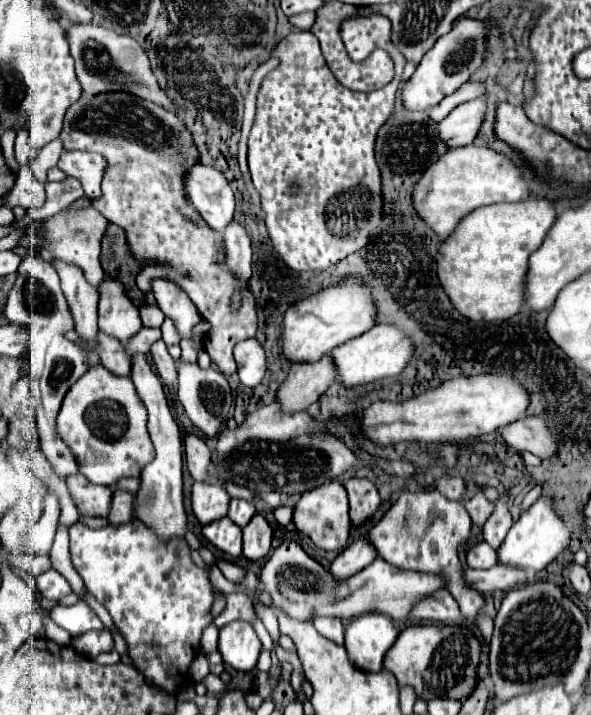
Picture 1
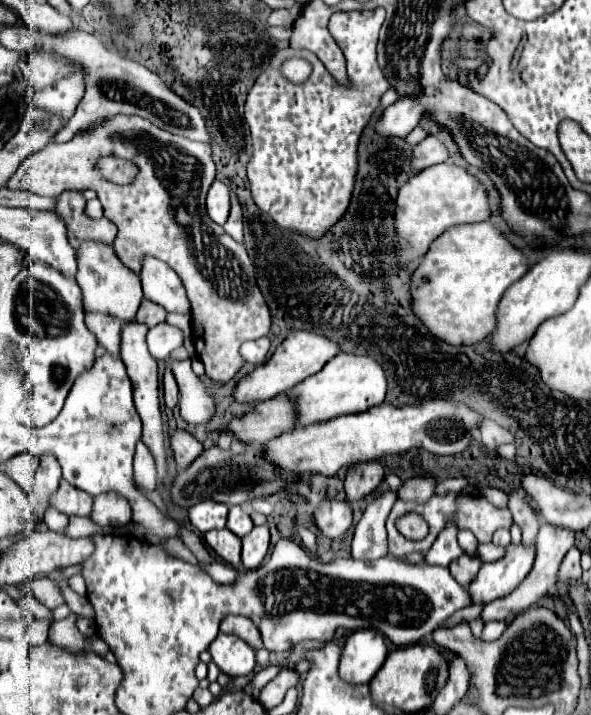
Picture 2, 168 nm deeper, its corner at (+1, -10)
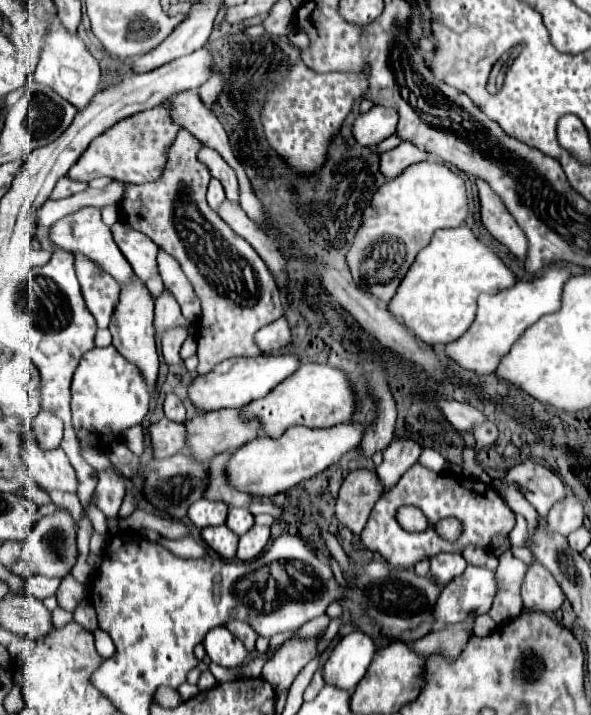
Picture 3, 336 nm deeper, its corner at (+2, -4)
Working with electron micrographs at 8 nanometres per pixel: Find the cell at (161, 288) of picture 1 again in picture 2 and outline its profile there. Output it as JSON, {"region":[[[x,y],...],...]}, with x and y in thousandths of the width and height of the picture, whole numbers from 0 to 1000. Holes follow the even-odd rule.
{"region":[[[245,358],[239,366],[239,397],[245,417],[272,425],[283,436],[320,436],[313,403],[293,375],[269,366],[259,358]]]}

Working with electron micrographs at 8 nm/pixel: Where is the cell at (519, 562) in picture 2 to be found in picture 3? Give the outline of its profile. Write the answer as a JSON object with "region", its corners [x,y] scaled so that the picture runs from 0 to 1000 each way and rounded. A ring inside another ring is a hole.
{"region":[[[792,792],[782,806],[748,822],[738,842],[738,867],[768,873],[792,862],[822,859],[839,828],[839,800],[816,792]]]}

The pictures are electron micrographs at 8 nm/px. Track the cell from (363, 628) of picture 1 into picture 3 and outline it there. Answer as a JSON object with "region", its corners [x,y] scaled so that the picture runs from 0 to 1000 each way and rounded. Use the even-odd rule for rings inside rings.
{"region":[[[602,881],[585,887],[558,912],[548,929],[548,951],[569,962],[599,968],[613,945],[619,943],[629,920],[636,915],[633,895]]]}

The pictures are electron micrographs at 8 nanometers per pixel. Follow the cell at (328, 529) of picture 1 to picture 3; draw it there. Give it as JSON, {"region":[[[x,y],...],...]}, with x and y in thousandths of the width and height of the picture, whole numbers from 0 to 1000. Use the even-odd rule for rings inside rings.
{"region":[[[602,657],[589,663],[589,671],[582,671],[575,683],[575,694],[569,702],[569,724],[579,736],[596,741],[599,747],[609,747],[619,736],[619,724],[626,722],[626,713],[633,710],[640,691],[646,688],[646,680],[633,660],[626,657]]]}

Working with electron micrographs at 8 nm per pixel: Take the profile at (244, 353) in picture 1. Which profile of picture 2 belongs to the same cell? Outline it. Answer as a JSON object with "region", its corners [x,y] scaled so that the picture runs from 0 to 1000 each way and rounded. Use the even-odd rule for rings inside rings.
{"region":[[[452,470],[445,473],[435,473],[435,476],[425,476],[425,478],[415,478],[408,484],[408,495],[411,501],[428,509],[428,512],[438,512],[452,503],[452,495],[455,495],[455,484],[459,484],[459,476]]]}

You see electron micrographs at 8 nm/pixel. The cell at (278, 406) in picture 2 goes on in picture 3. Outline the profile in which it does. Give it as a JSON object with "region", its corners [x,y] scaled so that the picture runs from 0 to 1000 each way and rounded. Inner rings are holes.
{"region":[[[389,571],[389,573],[365,573],[365,576],[335,579],[321,590],[315,590],[315,599],[318,599],[318,624],[321,624],[325,638],[342,646],[352,646],[369,632],[382,632],[382,629],[396,632],[409,621],[430,615],[440,607],[443,593],[437,585],[413,585],[406,573]]]}

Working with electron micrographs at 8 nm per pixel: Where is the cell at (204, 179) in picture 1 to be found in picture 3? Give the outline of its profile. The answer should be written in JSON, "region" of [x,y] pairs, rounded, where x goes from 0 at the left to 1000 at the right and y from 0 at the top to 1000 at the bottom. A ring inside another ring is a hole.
{"region":[[[359,249],[359,252],[355,252],[355,260],[352,260],[352,288],[355,288],[359,294],[369,294],[379,280],[382,280],[382,274],[379,274],[376,257],[372,257],[365,249]]]}

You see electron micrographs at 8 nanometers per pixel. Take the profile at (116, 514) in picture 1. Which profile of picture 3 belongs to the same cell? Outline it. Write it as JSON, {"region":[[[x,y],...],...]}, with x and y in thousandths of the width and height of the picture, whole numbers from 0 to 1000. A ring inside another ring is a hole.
{"region":[[[166,660],[166,680],[159,685],[162,708],[176,716],[179,724],[200,722],[206,697],[210,697],[210,671],[196,660]]]}

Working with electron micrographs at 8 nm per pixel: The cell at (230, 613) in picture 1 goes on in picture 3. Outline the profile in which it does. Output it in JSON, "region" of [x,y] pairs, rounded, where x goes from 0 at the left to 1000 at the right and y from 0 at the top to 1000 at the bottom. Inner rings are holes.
{"region":[[[389,867],[389,870],[382,870],[382,878],[386,878],[399,892],[406,892],[409,901],[413,901],[423,912],[430,909],[430,901],[433,901],[437,887],[420,876],[420,870],[413,870],[413,867]]]}

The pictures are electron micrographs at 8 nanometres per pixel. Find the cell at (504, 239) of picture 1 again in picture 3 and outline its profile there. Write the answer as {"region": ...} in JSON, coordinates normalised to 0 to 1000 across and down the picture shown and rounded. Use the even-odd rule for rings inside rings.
{"region":[[[795,316],[738,322],[728,341],[704,358],[657,434],[677,442],[714,478],[728,484],[761,481],[802,450],[812,411],[839,411],[870,394],[870,380],[829,344],[805,333]]]}

